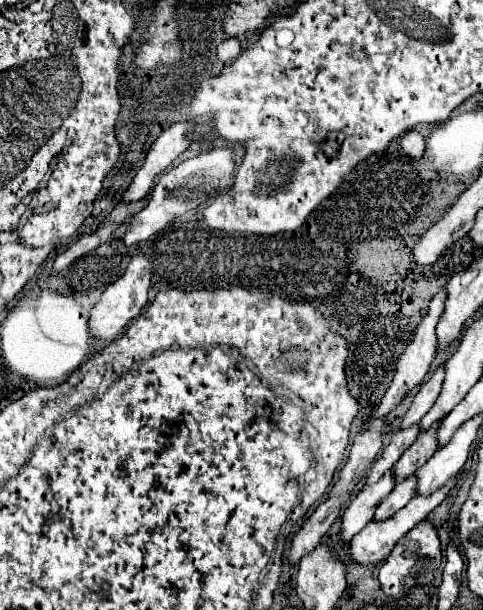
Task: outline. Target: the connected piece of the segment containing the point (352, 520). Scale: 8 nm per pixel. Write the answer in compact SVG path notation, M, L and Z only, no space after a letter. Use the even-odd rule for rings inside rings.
M394 469L386 471L378 483L374 485L366 485L356 499L350 501L350 505L344 511L342 517L342 531L340 531L340 543L342 541L350 541L358 531L362 531L366 527L366 523L370 523L374 519L374 509L380 505L380 501L384 501L396 487L394 481Z

